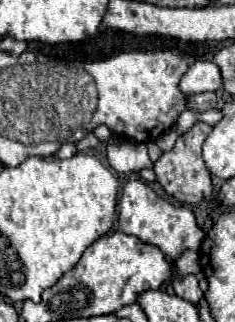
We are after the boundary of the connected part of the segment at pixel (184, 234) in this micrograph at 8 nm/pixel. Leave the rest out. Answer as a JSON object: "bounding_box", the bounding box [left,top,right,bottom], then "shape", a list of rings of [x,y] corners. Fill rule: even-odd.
{"bounding_box":[117,179,205,263],"shape":[[[131,179],[123,187],[123,193],[119,199],[117,229],[121,233],[127,233],[127,235],[141,239],[143,243],[151,243],[151,245],[159,247],[169,263],[175,263],[181,257],[181,253],[187,249],[197,251],[203,237],[205,237],[205,233],[199,229],[191,209],[175,207],[167,199],[159,197],[143,179]]]}

